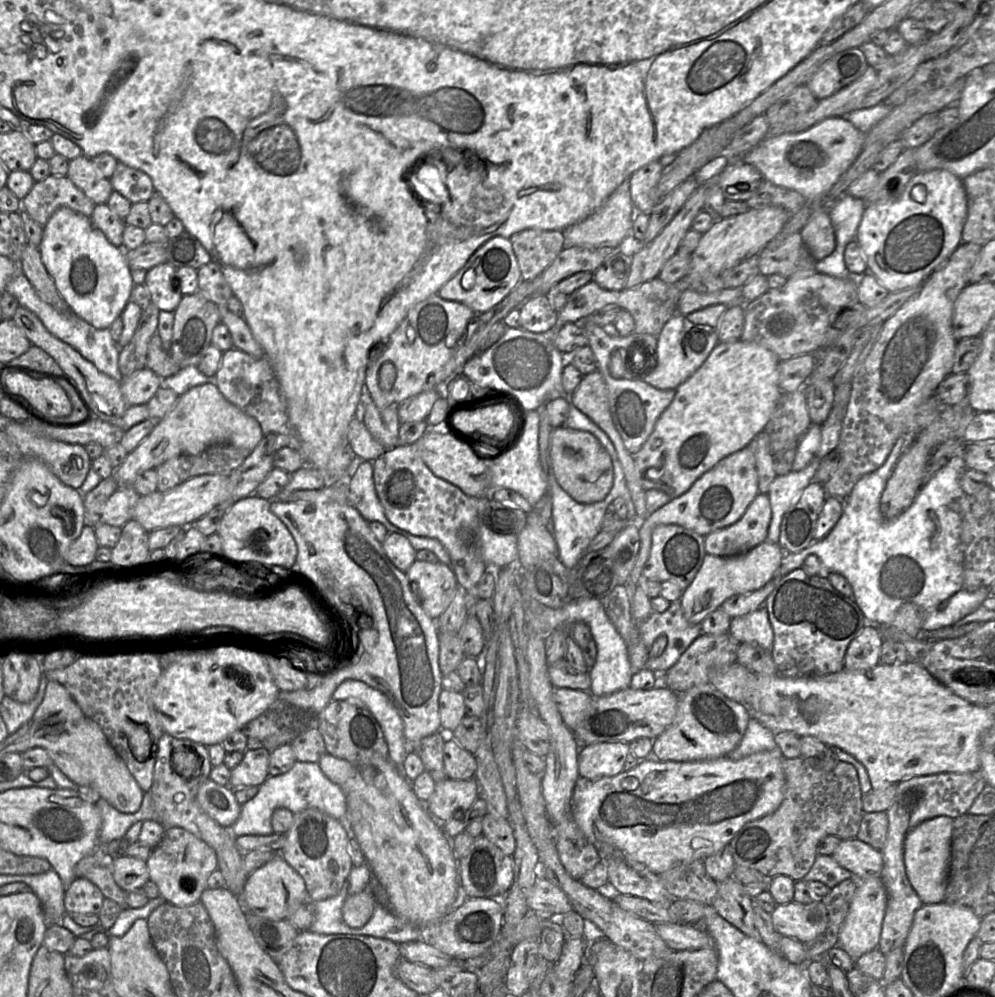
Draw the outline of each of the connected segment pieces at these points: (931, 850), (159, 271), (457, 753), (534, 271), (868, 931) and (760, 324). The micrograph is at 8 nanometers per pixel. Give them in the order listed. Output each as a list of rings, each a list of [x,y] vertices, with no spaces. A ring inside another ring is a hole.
[[[944,815],[924,820],[913,828],[905,838],[904,865],[906,875],[923,905],[944,902],[951,860],[953,821],[953,818]]]
[[[169,262],[158,264],[146,272],[144,284],[150,293],[150,301],[160,311],[174,312],[183,297],[175,274],[176,267]]]
[[[447,736],[443,746],[443,764],[447,778],[467,780],[475,777],[477,762],[475,755],[461,747],[453,738]]]
[[[526,229],[509,238],[517,258],[522,280],[540,275],[563,250],[564,232]]]
[[[880,877],[858,881],[858,886],[851,900],[848,914],[839,933],[835,945],[857,960],[863,954],[878,947],[882,922],[887,905],[887,894]]]
[[[816,270],[800,271],[786,284],[744,305],[744,330],[741,340],[772,351],[780,362],[794,356],[814,353],[824,347],[827,329],[846,307],[858,302],[858,278],[837,278]]]

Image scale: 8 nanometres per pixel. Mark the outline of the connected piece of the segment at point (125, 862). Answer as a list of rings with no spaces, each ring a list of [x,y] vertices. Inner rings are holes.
[[[116,856],[113,861],[113,878],[125,892],[142,888],[150,880],[147,862],[127,856]]]

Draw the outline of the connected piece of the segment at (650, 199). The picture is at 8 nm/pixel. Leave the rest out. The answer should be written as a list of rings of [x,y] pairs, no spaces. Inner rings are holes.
[[[653,161],[635,171],[629,178],[631,199],[636,212],[650,215],[656,205],[656,186],[663,171],[659,161]]]

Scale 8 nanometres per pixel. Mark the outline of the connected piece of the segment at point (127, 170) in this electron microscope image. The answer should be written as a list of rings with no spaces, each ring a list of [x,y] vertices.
[[[121,162],[117,163],[109,180],[113,190],[118,191],[131,203],[148,202],[155,190],[151,178],[145,172]]]

